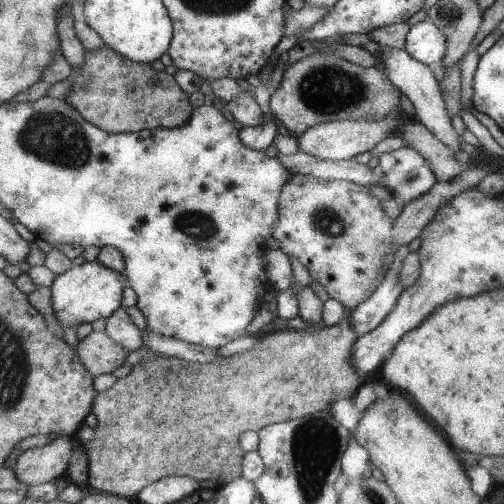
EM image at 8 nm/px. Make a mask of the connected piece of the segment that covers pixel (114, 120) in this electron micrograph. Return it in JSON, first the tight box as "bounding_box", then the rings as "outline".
{"bounding_box":[67,45,193,133],"outline":[[[107,45],[99,50],[90,50],[85,53],[85,64],[81,68],[73,69],[73,76],[68,78],[73,82],[71,94],[67,96],[69,104],[73,104],[85,120],[97,125],[108,133],[128,133],[147,129],[179,128],[187,124],[192,118],[193,104],[191,94],[187,94],[175,80],[175,76],[167,72],[157,71],[151,64],[137,63],[119,52],[110,49]]]}

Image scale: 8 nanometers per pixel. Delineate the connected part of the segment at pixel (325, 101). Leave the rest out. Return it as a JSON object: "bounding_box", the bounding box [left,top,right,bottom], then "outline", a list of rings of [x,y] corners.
{"bounding_box":[270,52,403,138],"outline":[[[316,52],[291,64],[283,72],[283,78],[270,99],[270,108],[275,117],[283,124],[283,131],[296,138],[303,135],[312,126],[340,120],[379,120],[391,110],[400,108],[399,97],[403,94],[389,76],[379,68],[363,66],[337,57],[333,52]]]}

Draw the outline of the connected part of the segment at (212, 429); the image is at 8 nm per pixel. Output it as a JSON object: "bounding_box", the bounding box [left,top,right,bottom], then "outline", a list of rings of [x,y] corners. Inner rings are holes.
{"bounding_box":[83,308,365,499],"outline":[[[345,308],[345,317],[339,324],[335,326],[320,326],[314,329],[288,329],[275,330],[271,333],[261,335],[257,339],[257,344],[247,350],[247,352],[239,352],[239,354],[231,355],[231,358],[221,360],[221,362],[191,364],[189,361],[176,358],[167,358],[150,355],[148,358],[141,360],[133,367],[133,372],[125,378],[118,379],[112,387],[97,393],[93,413],[96,415],[98,423],[94,428],[95,438],[91,442],[83,444],[85,451],[89,454],[90,462],[90,484],[89,489],[100,491],[101,493],[114,494],[128,499],[136,499],[136,495],[148,484],[167,478],[173,475],[185,475],[198,481],[207,480],[209,476],[216,477],[220,480],[233,480],[242,476],[243,460],[246,453],[240,443],[241,435],[247,431],[259,432],[263,427],[269,424],[300,419],[304,416],[313,414],[330,408],[333,402],[343,396],[345,392],[353,392],[358,390],[365,382],[365,378],[357,372],[357,368],[353,366],[353,346],[359,340],[360,336],[355,332],[353,324],[356,312]]]}

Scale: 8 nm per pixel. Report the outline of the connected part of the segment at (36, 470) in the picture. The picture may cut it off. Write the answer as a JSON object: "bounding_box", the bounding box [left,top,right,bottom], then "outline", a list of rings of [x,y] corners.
{"bounding_box":[14,436,73,486],"outline":[[[59,436],[43,446],[23,452],[14,471],[21,482],[39,486],[67,474],[73,454],[73,437]]]}

